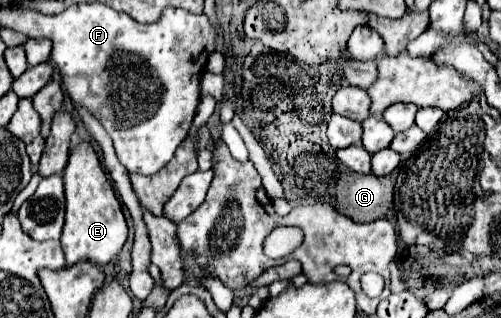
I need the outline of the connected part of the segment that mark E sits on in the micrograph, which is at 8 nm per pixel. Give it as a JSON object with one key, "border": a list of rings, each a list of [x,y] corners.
{"border":[[[80,142],[72,152],[68,166],[64,168],[64,188],[66,188],[66,224],[60,236],[60,244],[66,256],[66,266],[88,260],[94,264],[108,264],[118,256],[128,238],[126,218],[122,214],[120,202],[114,196],[112,184],[100,166],[98,154],[90,142]]]}

